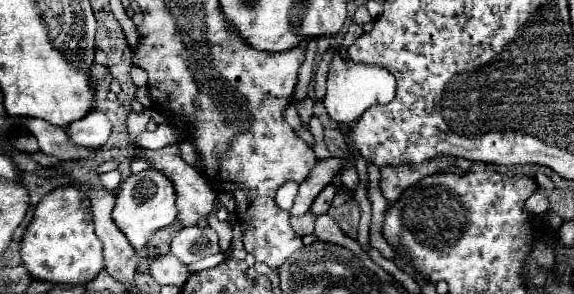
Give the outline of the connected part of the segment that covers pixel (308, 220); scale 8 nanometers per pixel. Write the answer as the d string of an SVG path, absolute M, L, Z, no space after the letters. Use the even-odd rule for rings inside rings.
M306 212L302 218L290 218L290 224L300 236L304 236L304 234L312 234L314 232L314 218L316 216L312 212Z

